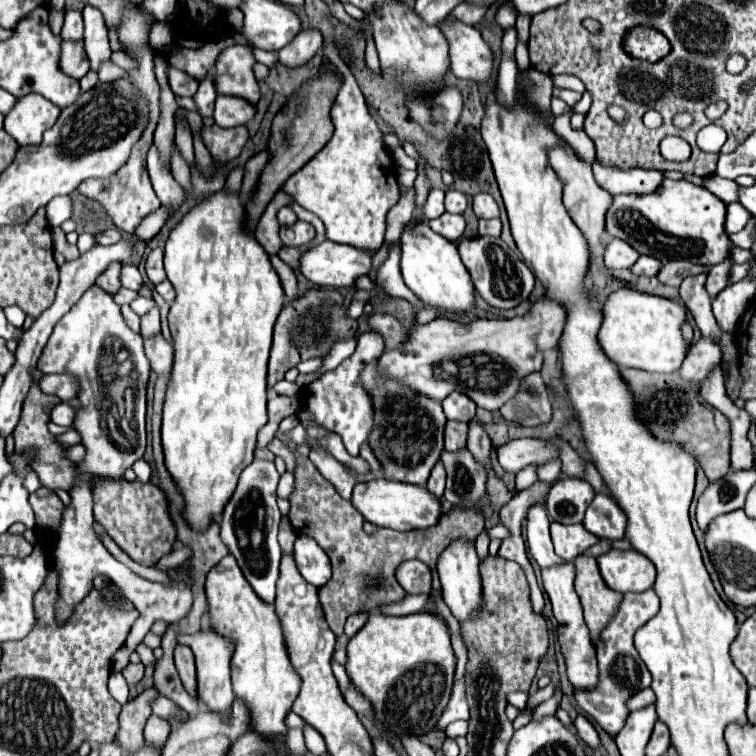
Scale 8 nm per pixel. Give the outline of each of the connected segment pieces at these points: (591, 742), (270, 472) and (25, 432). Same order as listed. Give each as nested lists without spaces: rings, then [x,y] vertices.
[[[577,716],[575,718],[575,728],[577,728],[577,734],[579,734],[579,738],[587,744],[587,746],[591,746],[591,748],[597,748],[601,742],[599,742],[599,736],[597,736],[597,730],[593,728],[593,724],[585,718],[585,716]]]
[[[255,458],[243,472],[237,484],[237,490],[221,516],[221,536],[229,552],[237,558],[237,564],[255,590],[255,594],[265,602],[273,604],[275,600],[275,582],[279,578],[279,560],[281,546],[277,542],[277,526],[281,512],[277,508],[277,482],[279,472],[271,460]]]
[[[33,372],[33,386],[25,398],[25,404],[23,404],[23,412],[21,412],[21,420],[15,428],[15,450],[21,452],[21,450],[27,450],[27,448],[37,448],[37,456],[33,460],[33,470],[39,474],[39,480],[43,486],[51,488],[51,490],[57,490],[57,488],[63,488],[63,490],[69,490],[73,484],[75,484],[75,476],[77,476],[77,470],[75,470],[75,464],[65,460],[63,458],[63,452],[65,448],[57,444],[55,436],[47,430],[47,422],[49,422],[49,412],[51,408],[59,402],[55,396],[47,396],[39,390],[39,378],[41,378],[41,372]]]

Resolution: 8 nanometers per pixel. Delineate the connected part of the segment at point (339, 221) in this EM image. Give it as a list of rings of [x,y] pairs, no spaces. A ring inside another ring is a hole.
[[[324,42],[322,50],[324,56],[337,67],[337,70],[343,76],[343,88],[339,90],[337,100],[335,100],[333,110],[331,110],[335,132],[333,132],[331,140],[323,146],[323,150],[317,152],[301,170],[297,170],[283,184],[283,190],[287,194],[291,194],[299,206],[311,210],[313,214],[317,214],[321,218],[321,222],[325,224],[327,240],[375,252],[375,250],[381,248],[383,238],[385,238],[385,216],[387,216],[389,208],[395,206],[395,202],[399,200],[399,190],[397,190],[397,180],[395,180],[397,170],[395,170],[391,154],[387,152],[387,148],[385,148],[385,144],[381,140],[383,132],[377,128],[377,122],[369,114],[367,102],[365,102],[365,98],[363,98],[363,94],[361,94],[361,90],[359,90],[359,86],[355,82],[355,76],[351,74],[347,64],[341,60],[335,43]]]

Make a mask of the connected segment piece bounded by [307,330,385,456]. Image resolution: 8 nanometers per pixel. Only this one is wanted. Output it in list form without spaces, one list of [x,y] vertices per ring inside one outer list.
[[[363,332],[357,336],[357,350],[343,360],[335,370],[321,374],[315,382],[307,386],[307,408],[315,416],[315,422],[343,438],[343,444],[351,456],[359,456],[361,444],[367,440],[373,428],[373,404],[369,392],[361,384],[363,368],[377,360],[385,348],[383,336],[379,332]]]

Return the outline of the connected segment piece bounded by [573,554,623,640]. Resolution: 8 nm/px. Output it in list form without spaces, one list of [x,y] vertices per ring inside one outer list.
[[[581,554],[573,560],[573,564],[575,564],[575,592],[581,600],[585,622],[591,630],[591,638],[595,640],[595,636],[599,636],[607,620],[611,620],[615,608],[619,608],[619,600],[623,598],[623,594],[607,588],[607,584],[599,574],[597,560],[593,556]]]

